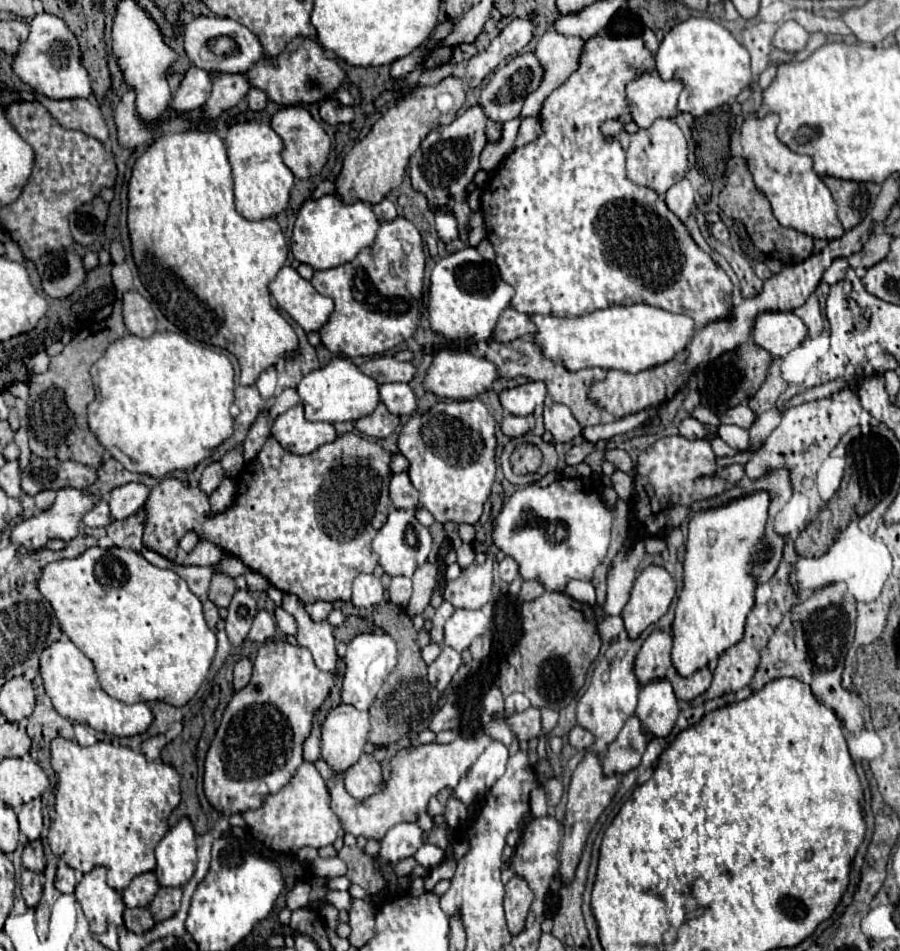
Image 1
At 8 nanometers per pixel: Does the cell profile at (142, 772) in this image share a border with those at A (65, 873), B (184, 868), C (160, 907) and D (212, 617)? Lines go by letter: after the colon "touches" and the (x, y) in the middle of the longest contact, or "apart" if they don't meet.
A: touches (68, 865)
B: touches (156, 846)
C: apart
D: apart

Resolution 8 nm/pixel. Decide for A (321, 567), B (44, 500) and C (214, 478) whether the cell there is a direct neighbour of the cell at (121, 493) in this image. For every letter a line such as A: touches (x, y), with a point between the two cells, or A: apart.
A: touches (146, 500)
B: apart
C: apart

